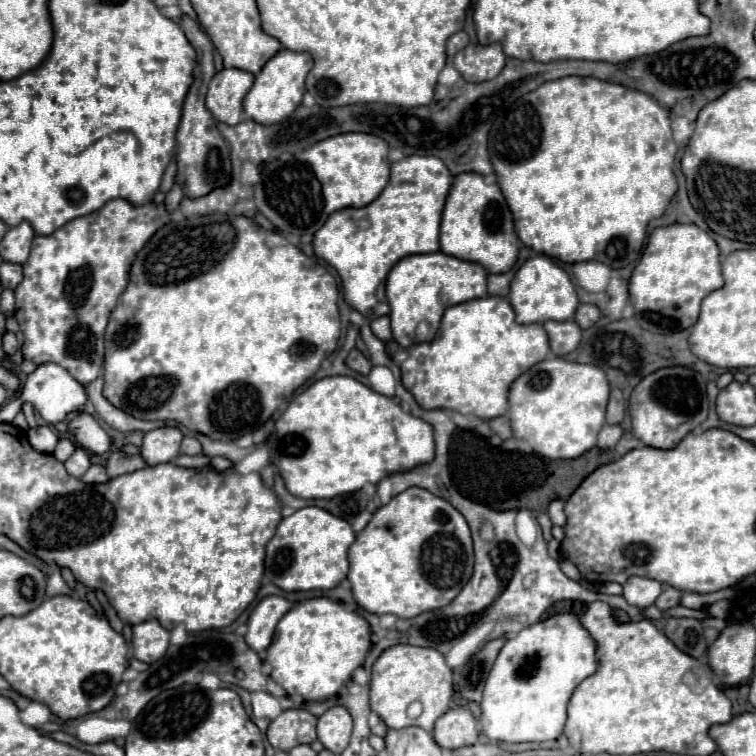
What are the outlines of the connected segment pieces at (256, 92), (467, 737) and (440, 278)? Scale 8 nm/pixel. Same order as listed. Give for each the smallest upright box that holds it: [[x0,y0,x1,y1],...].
[[243,50,313,124],[433,706,479,750],[387,252,487,348]]

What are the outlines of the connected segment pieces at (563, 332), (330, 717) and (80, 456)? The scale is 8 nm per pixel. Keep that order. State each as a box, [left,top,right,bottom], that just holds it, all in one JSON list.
[[543,320,581,356],[317,706,351,754],[65,448,91,478]]

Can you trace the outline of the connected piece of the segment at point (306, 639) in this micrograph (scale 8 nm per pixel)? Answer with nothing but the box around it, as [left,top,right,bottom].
[267,598,371,700]

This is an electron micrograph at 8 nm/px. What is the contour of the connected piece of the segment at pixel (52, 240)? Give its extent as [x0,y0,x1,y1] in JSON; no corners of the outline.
[15,198,169,386]

